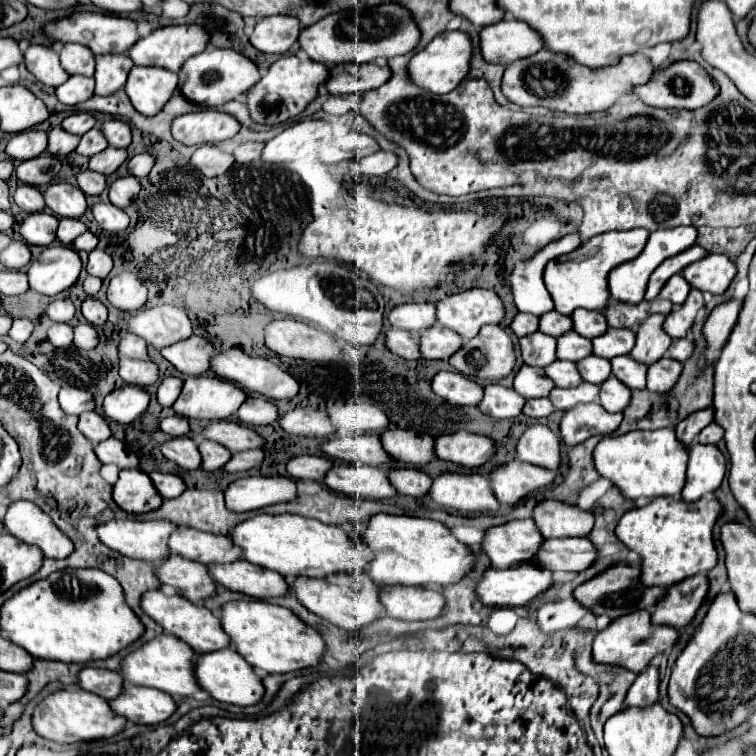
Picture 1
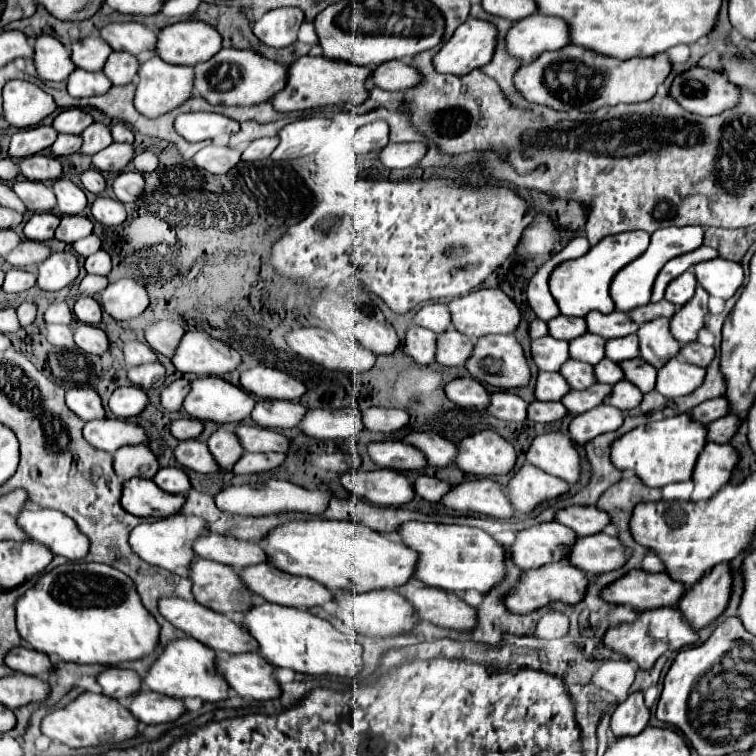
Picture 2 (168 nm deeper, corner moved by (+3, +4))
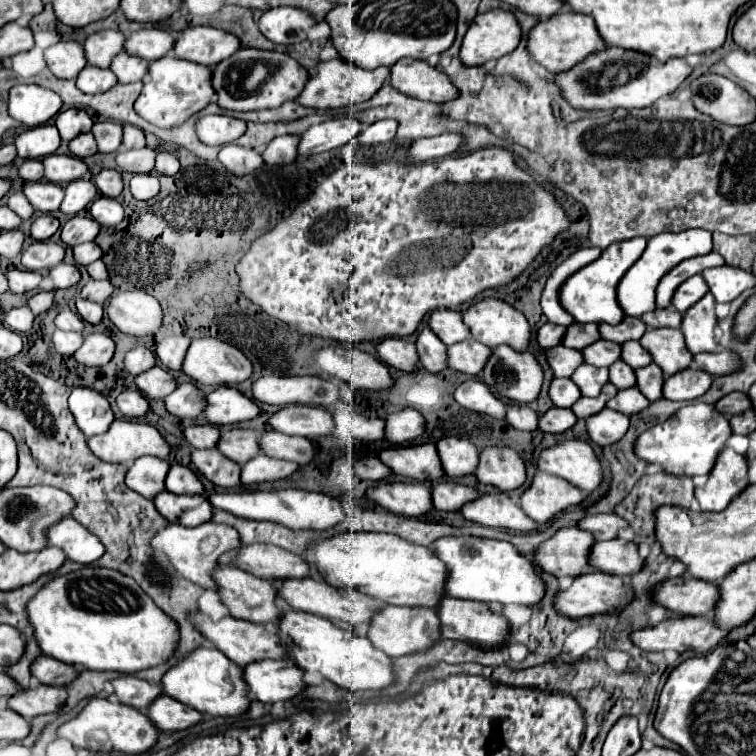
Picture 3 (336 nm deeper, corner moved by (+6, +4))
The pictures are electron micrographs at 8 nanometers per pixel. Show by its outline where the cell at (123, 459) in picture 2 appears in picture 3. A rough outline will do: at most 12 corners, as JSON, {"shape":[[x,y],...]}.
{"shape":[[141,457],[127,485],[147,499],[163,493],[171,463]]}

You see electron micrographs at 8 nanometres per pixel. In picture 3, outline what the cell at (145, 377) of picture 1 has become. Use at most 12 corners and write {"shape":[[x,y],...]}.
{"shape":[[159,365],[137,375],[139,391],[163,399],[177,387]]}

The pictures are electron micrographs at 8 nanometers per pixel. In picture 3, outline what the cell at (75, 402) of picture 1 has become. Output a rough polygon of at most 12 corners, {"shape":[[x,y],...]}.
{"shape":[[87,387],[71,391],[71,409],[87,437],[115,421],[107,397]]}

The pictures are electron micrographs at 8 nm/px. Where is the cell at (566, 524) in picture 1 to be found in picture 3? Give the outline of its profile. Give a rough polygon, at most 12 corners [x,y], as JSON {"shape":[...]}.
{"shape":[[615,513],[587,515],[579,527],[597,541],[615,539],[629,523]]}

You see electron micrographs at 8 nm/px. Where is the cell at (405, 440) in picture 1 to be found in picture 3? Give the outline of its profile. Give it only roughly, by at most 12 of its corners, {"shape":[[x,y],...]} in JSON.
{"shape":[[445,437],[439,457],[449,477],[475,475],[479,449]]}

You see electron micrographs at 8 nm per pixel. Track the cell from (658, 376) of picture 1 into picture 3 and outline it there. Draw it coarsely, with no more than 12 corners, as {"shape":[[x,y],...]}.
{"shape":[[685,369],[667,377],[663,395],[693,401],[709,391],[713,375]]}

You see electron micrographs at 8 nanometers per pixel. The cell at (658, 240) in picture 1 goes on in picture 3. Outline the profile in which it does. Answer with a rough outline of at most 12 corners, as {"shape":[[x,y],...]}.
{"shape":[[703,229],[659,233],[617,287],[631,317],[657,309],[661,277],[713,251]]}

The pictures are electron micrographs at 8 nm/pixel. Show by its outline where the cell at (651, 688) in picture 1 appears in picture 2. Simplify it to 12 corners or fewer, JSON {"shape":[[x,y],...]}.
{"shape":[[642,691],[612,713],[614,737],[640,733],[650,719]]}

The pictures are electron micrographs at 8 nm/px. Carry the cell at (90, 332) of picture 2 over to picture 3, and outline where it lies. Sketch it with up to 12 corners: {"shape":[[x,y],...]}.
{"shape":[[91,333],[73,355],[85,367],[103,367],[115,353],[105,333]]}

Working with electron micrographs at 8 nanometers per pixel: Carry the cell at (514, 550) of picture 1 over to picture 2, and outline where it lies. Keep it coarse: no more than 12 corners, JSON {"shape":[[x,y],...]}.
{"shape":[[556,521],[518,531],[510,555],[522,571],[564,557],[576,535]]}

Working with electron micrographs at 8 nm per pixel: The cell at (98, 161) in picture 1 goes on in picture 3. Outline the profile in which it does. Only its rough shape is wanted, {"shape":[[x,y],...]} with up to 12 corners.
{"shape":[[119,151],[117,163],[131,173],[151,173],[157,151]]}

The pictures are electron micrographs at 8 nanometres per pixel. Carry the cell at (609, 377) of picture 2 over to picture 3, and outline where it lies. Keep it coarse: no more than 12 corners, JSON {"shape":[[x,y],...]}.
{"shape":[[625,361],[609,367],[609,381],[617,389],[635,387],[635,371]]}

